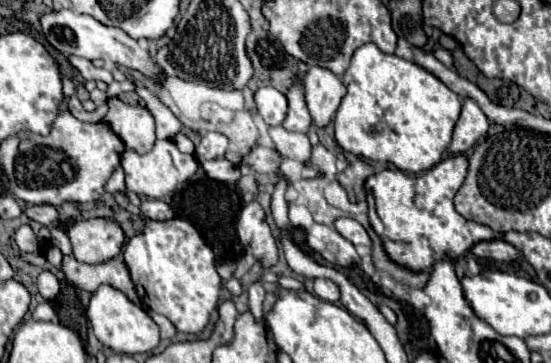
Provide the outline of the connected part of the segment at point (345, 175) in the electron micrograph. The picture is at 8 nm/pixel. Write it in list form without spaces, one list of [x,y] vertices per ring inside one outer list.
[[[357,157],[351,159],[349,167],[343,173],[339,173],[339,183],[347,189],[351,201],[365,201],[365,181],[373,173],[373,165]]]

